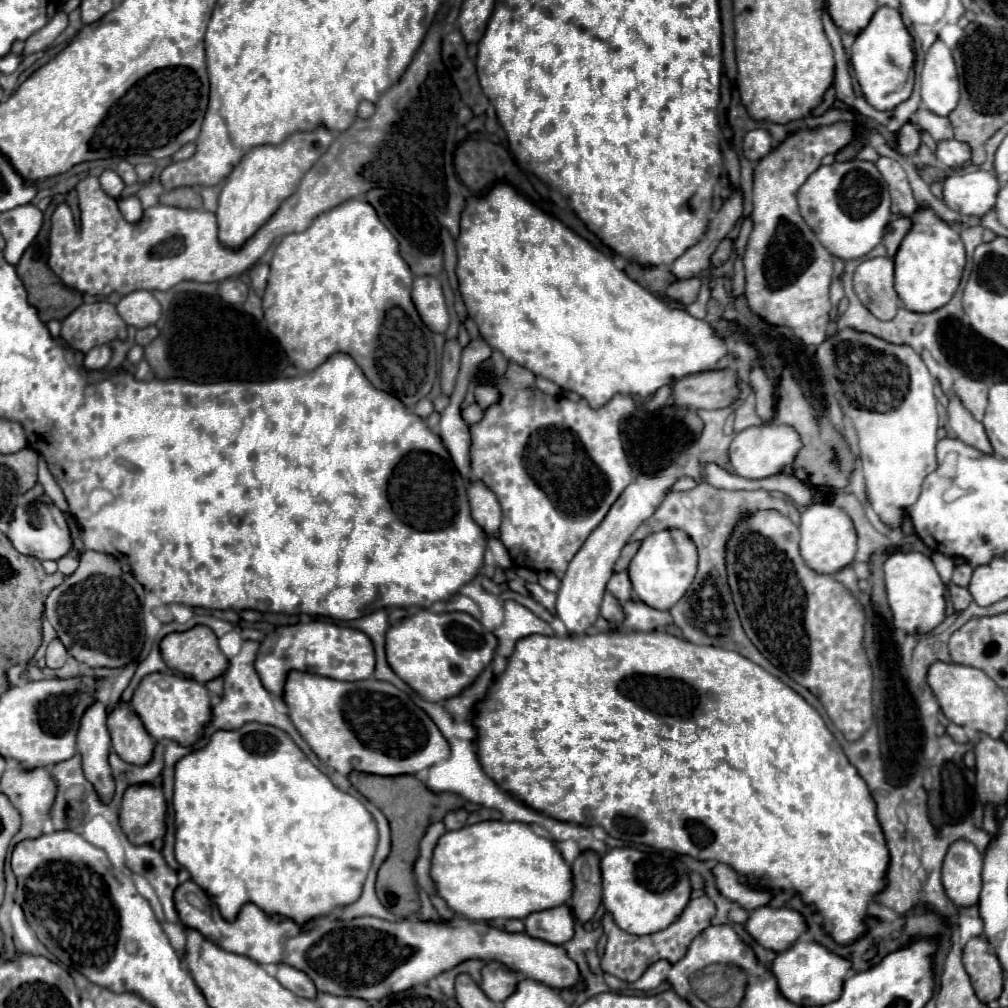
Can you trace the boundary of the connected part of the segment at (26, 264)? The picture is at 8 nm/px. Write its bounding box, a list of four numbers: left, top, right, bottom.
[16,246,82,322]

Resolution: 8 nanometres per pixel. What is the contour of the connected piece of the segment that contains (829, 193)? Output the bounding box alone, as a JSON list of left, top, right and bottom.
[798,160,890,260]

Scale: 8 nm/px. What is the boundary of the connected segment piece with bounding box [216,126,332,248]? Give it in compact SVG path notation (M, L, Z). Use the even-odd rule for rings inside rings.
M320 126L314 132L296 132L278 146L266 144L252 148L232 170L218 198L216 218L220 228L220 244L228 244L228 248L240 248L248 236L254 236L280 208L280 204L296 190L304 172L312 168L312 164L328 150L330 144L332 132Z

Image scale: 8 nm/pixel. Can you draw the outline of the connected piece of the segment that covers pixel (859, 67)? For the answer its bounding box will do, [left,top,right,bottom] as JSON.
[850,6,914,110]

